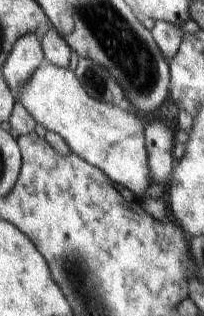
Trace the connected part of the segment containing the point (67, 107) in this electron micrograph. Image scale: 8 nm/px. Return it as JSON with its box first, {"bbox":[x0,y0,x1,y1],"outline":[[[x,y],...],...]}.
{"bbox":[18,61,151,200],"outline":[[[45,61],[31,73],[29,80],[18,90],[18,102],[36,123],[54,132],[69,145],[75,154],[107,174],[107,177],[132,191],[140,200],[151,186],[149,161],[145,149],[145,128],[133,113],[91,99],[74,71]]]}

